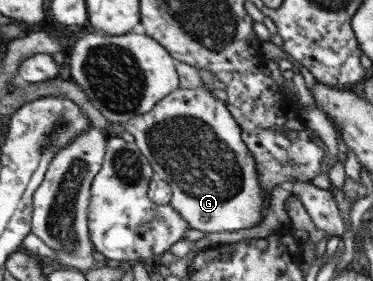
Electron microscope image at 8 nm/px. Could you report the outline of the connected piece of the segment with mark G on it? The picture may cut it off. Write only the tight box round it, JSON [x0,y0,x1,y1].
[123,88,267,233]

